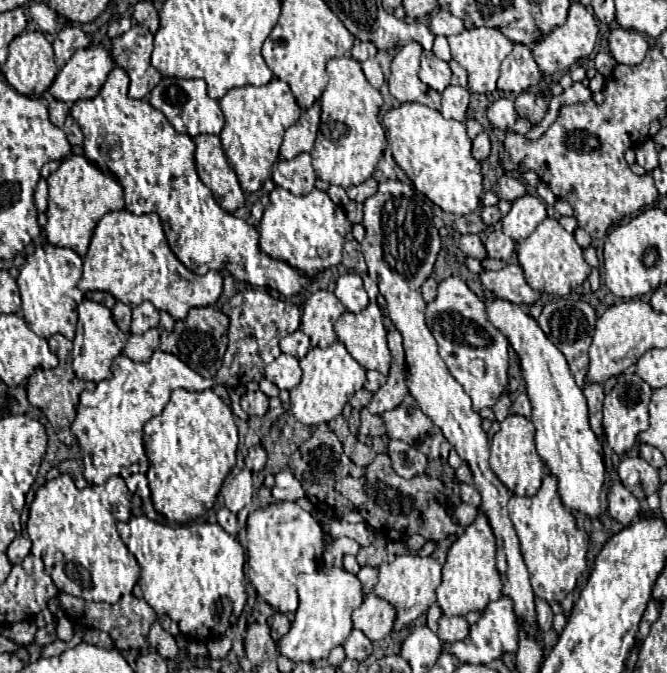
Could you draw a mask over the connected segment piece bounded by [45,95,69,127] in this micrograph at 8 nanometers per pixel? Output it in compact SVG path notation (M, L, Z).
M45 95L45 99L47 99L47 103L49 103L49 119L53 121L53 125L61 127L61 125L65 123L65 117L67 117L67 113L69 113L69 107L67 107L63 101L57 101L57 99L51 97L51 95Z

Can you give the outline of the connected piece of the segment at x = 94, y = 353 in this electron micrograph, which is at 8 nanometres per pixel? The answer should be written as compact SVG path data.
M85 299L79 305L79 321L77 321L77 335L73 341L73 371L83 381L103 381L111 379L111 361L121 355L125 347L127 335L115 325L111 311L95 301Z

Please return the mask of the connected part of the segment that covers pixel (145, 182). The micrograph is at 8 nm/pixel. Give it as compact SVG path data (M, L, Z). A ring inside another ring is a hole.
M115 67L97 97L77 101L71 107L71 115L85 137L85 157L121 183L125 191L125 209L135 215L157 213L171 251L197 275L205 275L209 269L227 269L239 281L277 289L285 297L303 291L309 285L309 279L285 261L265 255L259 249L257 229L215 203L211 191L195 171L193 139L177 133L167 117L147 101L129 99L127 89L127 73L121 67Z

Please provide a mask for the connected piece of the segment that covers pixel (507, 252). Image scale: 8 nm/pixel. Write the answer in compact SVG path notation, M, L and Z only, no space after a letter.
M495 229L487 235L487 241L485 241L485 249L489 253L491 259L503 259L507 261L513 251L515 251L515 241L511 237L507 237L503 231Z

